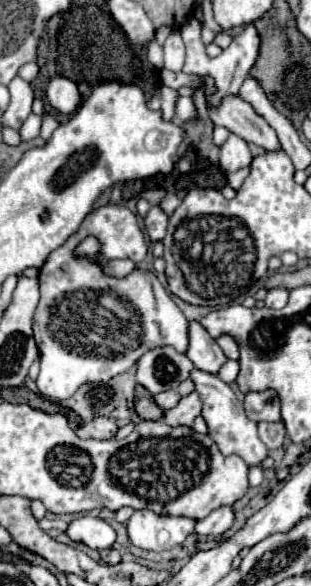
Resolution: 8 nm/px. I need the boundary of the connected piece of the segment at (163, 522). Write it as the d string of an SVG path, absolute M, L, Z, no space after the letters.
M135 510L125 526L131 544L145 550L163 552L181 544L193 532L195 520L159 516L151 510Z

